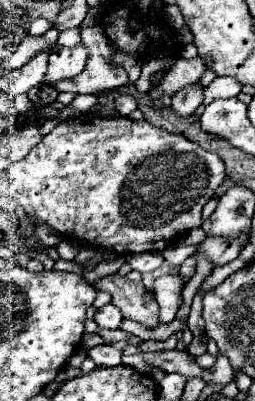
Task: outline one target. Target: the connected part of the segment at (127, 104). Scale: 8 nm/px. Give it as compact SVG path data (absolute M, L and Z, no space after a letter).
M119 95L117 99L115 99L115 109L121 113L121 115L129 115L129 113L133 113L135 109L139 107L139 101L133 97L133 95Z

